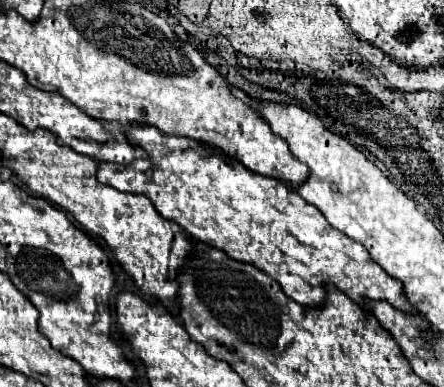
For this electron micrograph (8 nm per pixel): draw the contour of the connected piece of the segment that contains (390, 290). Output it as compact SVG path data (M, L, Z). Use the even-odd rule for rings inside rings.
M127 126L125 136L131 144L147 152L147 159L134 160L127 166L101 162L99 180L121 192L147 196L163 218L177 222L193 240L201 240L207 246L219 248L233 260L255 264L259 270L277 280L283 292L299 304L319 306L325 298L323 284L333 284L357 304L361 304L361 298L367 296L373 300L387 300L401 310L417 314L417 310L407 304L399 280L391 278L361 244L335 230L313 204L299 198L283 182L251 174L239 160L219 154L199 140L185 136L169 136L155 130L153 126Z

